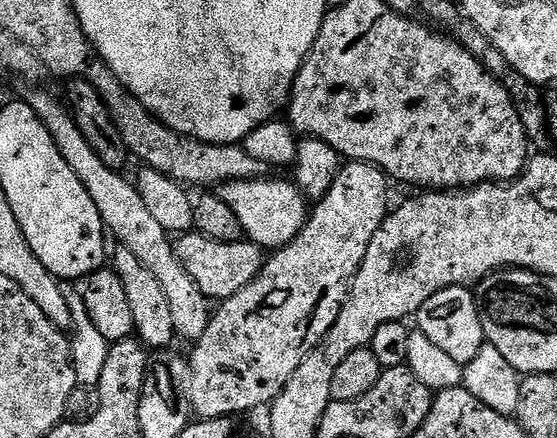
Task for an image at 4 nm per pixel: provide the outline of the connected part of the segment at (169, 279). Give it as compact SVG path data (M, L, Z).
M44 93L27 95L26 102L38 115L46 131L50 131L58 151L62 151L62 159L70 163L70 171L74 171L74 175L82 179L82 187L86 187L86 195L94 199L94 207L98 207L98 215L111 240L113 237L119 248L132 252L158 279L158 284L162 286L162 292L170 303L170 315L174 319L176 337L185 337L188 343L196 342L206 331L210 320L209 298L204 297L202 291L198 291L198 283L194 283L194 279L190 279L190 275L182 267L173 238L166 231L162 231L162 227L150 216L150 211L142 203L142 195L138 195L135 184L129 178L127 181L123 172L106 167L106 163L98 159L94 147L86 143L86 135L78 131L72 114L63 104L58 105L51 101Z

